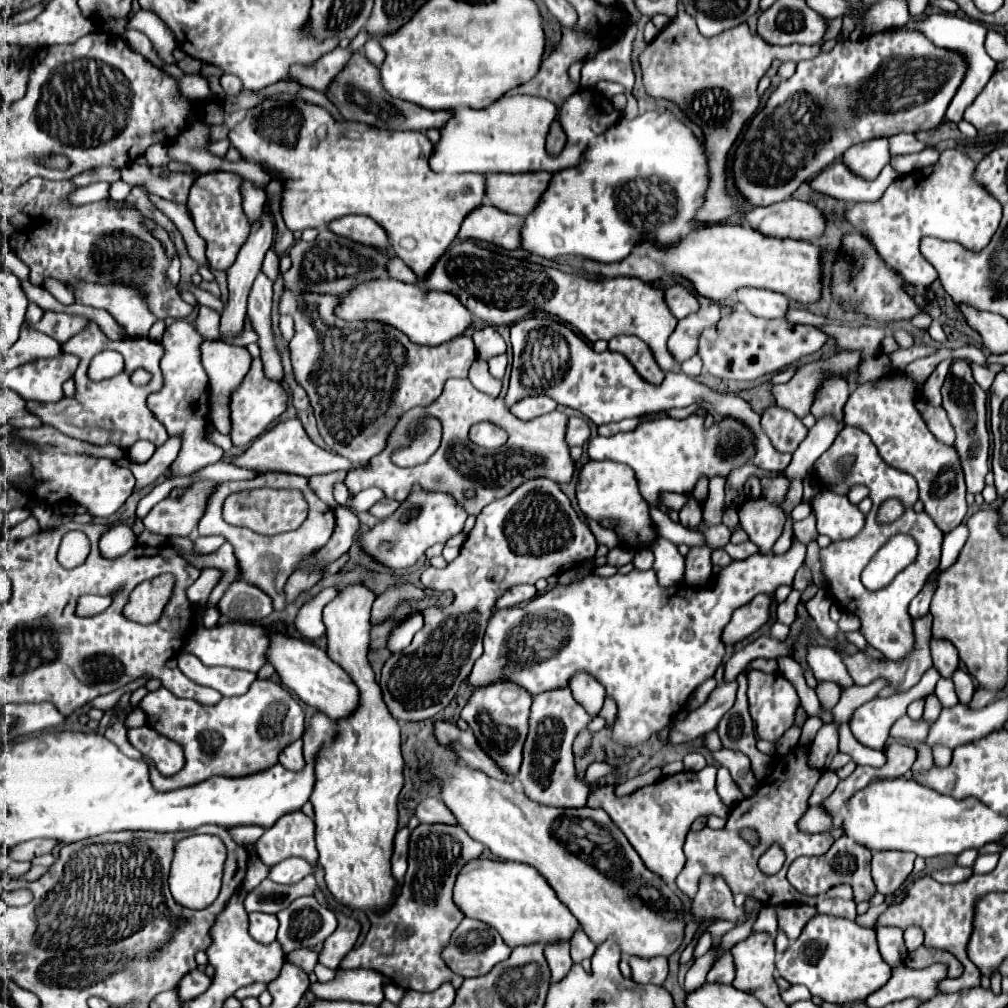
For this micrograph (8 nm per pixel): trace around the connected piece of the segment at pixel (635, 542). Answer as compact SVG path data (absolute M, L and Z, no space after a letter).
M590 461L580 467L578 471L578 489L576 489L580 511L600 523L604 519L614 521L614 531L618 535L618 545L626 549L648 549L656 539L658 531L652 525L650 505L638 493L638 481L634 481L634 471L628 465L614 463L614 461Z

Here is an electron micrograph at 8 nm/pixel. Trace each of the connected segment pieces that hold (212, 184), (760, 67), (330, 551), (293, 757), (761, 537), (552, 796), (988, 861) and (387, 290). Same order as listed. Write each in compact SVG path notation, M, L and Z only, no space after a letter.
M228 171L198 175L188 197L188 211L194 219L198 235L206 241L206 257L214 269L228 269L250 233L250 221L242 209L240 197L242 177Z
M678 1L678 15L658 33L654 41L650 41L646 51L640 55L646 93L676 101L704 129L712 179L706 201L696 215L698 227L718 225L738 211L738 197L726 187L726 161L740 131L758 111L758 81L766 75L774 59L812 59L818 53L820 45L770 45L758 33L752 33L748 23L710 37L706 45L706 37L698 33L694 19L690 13L686 13L686 9L682 9L682 1Z
M338 507L336 509L336 529L334 529L332 539L328 541L326 547L322 547L310 561L304 561L300 567L306 567L306 565L316 563L316 561L338 559L340 555L344 555L348 551L348 547L354 545L358 535L360 535L360 519L354 513L350 513L348 509Z
M294 741L292 745L288 745L282 753L280 753L280 763L290 769L290 771L298 771L304 767L304 757L302 757L302 741Z
M766 495L760 497L746 497L738 505L738 517L742 529L748 533L750 541L760 547L760 553L770 553L772 545L778 541L778 537L784 531L784 511L766 499Z
M568 687L552 689L534 697L530 713L530 731L524 743L524 761L518 771L518 783L532 801L562 809L586 807L588 785L576 779L572 743L592 719L594 717L572 699Z
M980 855L978 859L976 859L976 863L974 863L974 867L972 867L972 871L974 873L990 873L990 871L994 871L996 869L996 865L998 865L998 855Z
M376 279L366 285L358 285L342 299L336 313L346 321L376 319L390 323L392 327L406 333L412 341L418 341L422 345L440 345L444 341L450 341L466 333L476 321L474 315L452 293L428 291L424 287L410 285L398 279Z

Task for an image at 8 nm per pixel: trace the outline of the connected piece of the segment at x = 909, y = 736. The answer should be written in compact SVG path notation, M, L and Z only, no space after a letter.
M904 715L892 725L890 737L898 739L906 745L916 747L920 741L926 739L926 733L930 731L930 723L934 723L934 721L926 721L926 719L924 721L912 721L908 715Z

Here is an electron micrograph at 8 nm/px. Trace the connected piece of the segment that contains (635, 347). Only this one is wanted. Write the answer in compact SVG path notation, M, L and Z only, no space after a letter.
M626 335L614 337L608 341L608 349L626 355L628 361L634 365L634 369L638 371L638 375L644 377L644 381L662 383L664 371L654 361L654 353L650 351L650 347L644 345L644 341L640 341L638 337L626 337Z

